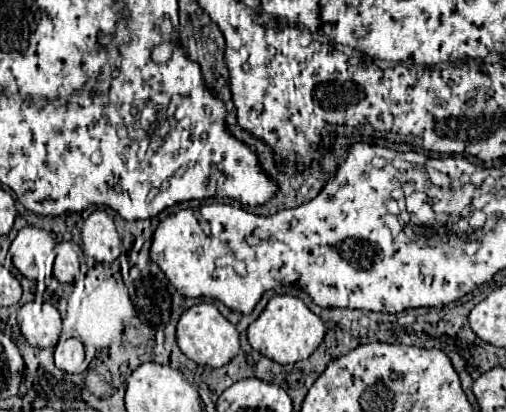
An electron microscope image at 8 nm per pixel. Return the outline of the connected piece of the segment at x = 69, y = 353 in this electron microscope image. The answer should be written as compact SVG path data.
M77 338L61 340L55 348L55 366L61 368L63 372L69 372L69 374L83 372L87 368L83 344Z

